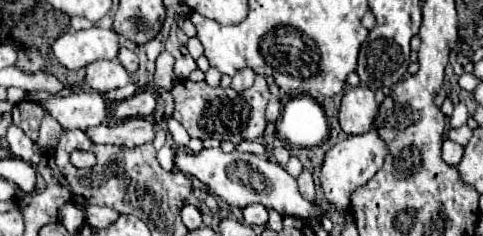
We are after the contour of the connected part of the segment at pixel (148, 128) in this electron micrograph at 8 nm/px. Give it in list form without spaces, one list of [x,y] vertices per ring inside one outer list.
[[[130,118],[114,126],[100,124],[98,128],[90,128],[84,132],[94,144],[112,144],[112,146],[126,146],[126,148],[150,144],[154,142],[156,136],[154,122],[148,122],[144,118]]]

